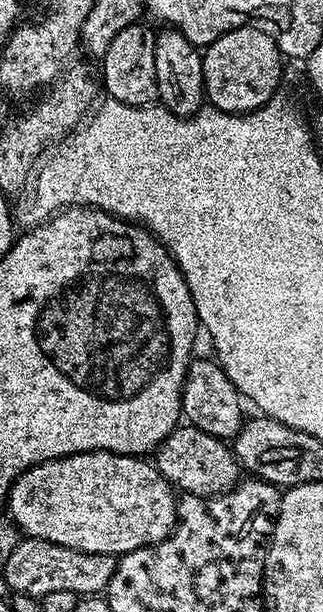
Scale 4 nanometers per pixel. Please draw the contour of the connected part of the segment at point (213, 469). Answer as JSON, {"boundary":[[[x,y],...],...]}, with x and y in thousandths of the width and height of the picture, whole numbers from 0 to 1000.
{"boundary":[[[548,696],[483,734],[477,757],[536,799],[588,810],[681,810],[728,797],[749,783],[728,737],[672,712],[591,696]]]}

